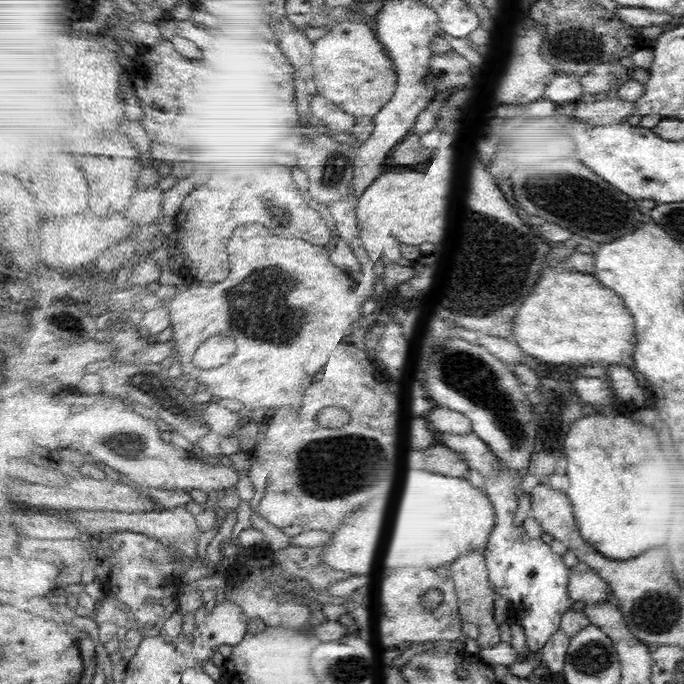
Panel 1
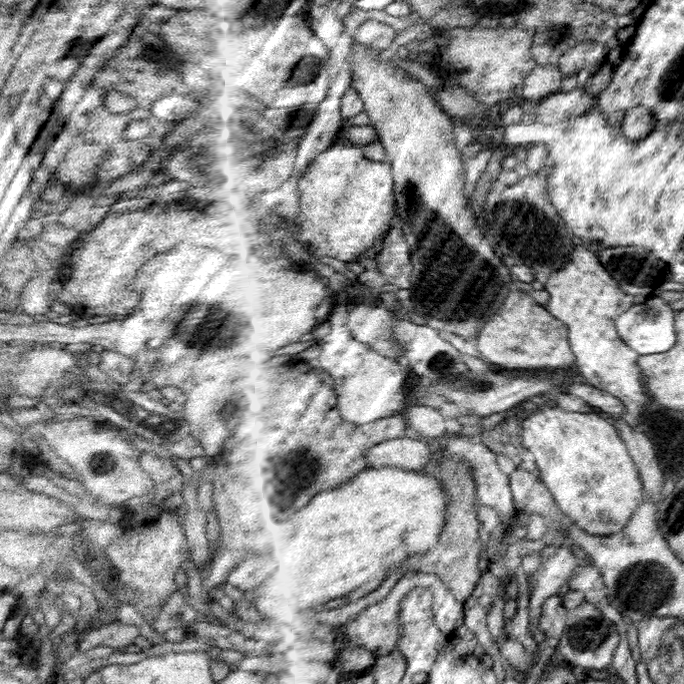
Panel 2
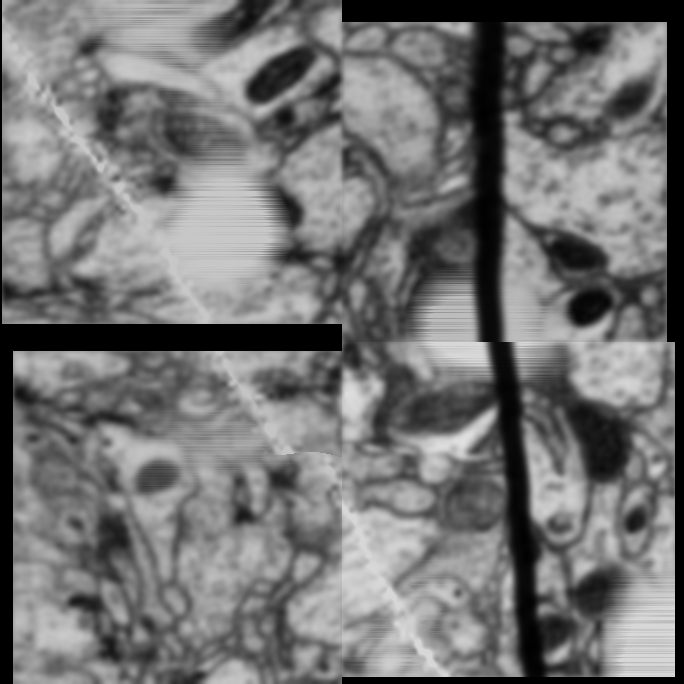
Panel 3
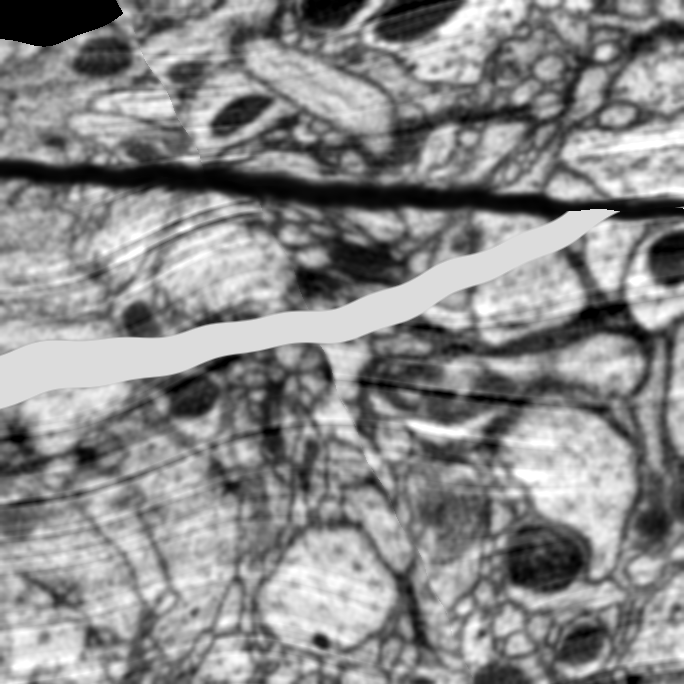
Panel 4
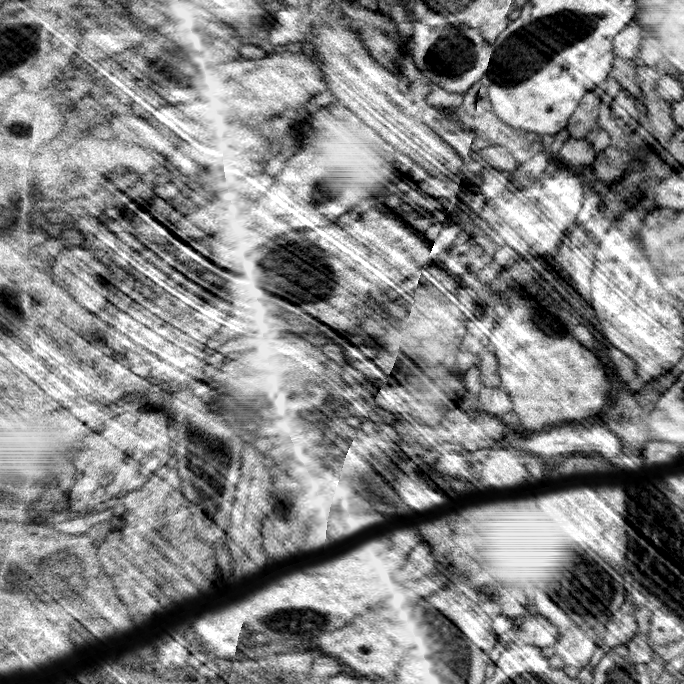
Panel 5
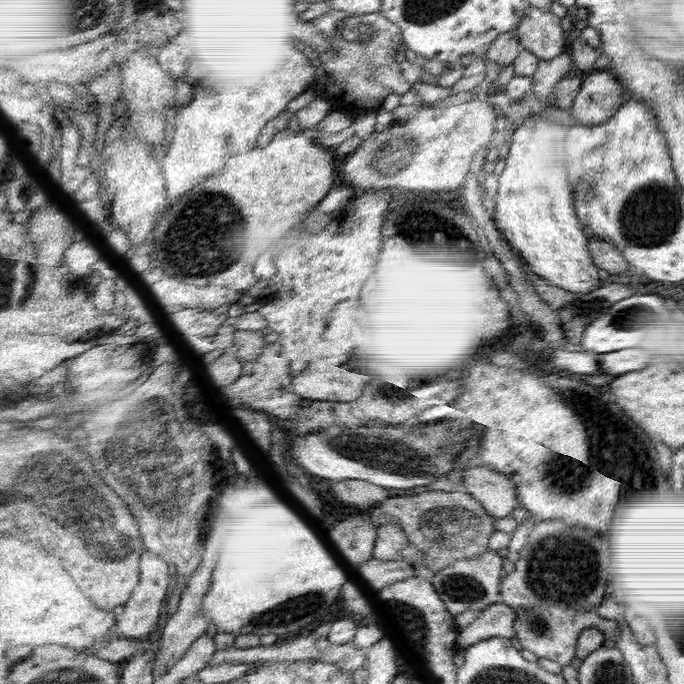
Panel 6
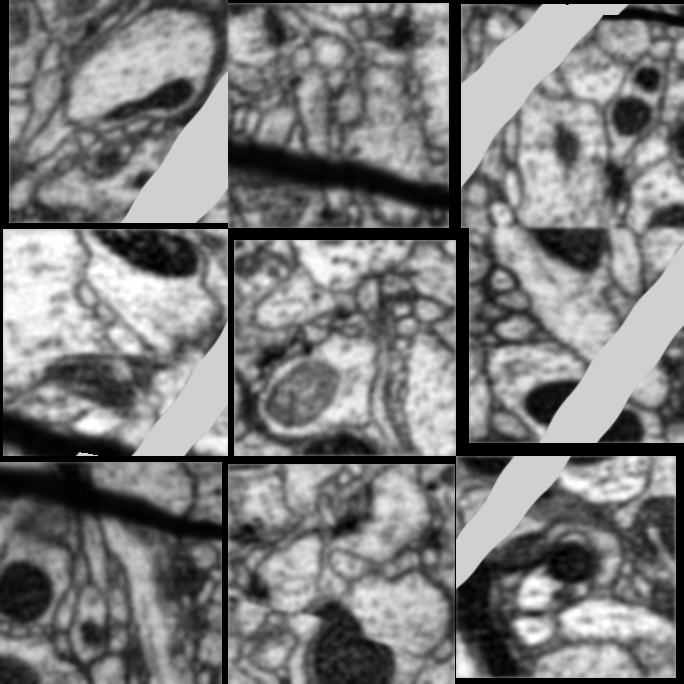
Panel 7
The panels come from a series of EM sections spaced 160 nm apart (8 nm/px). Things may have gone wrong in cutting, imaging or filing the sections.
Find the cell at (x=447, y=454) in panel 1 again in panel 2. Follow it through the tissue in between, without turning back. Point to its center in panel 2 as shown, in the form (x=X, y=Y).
(x=411, y=453)

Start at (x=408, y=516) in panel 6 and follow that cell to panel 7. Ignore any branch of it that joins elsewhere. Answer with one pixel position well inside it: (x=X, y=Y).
(x=623, y=28)

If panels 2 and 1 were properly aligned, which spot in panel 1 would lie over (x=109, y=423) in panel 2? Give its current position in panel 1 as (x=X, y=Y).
(x=145, y=414)

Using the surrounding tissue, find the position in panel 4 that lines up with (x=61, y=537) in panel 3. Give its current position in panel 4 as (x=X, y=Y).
(x=34, y=562)

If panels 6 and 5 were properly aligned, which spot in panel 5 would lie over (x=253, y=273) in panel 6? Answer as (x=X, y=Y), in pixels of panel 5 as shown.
(x=332, y=313)

